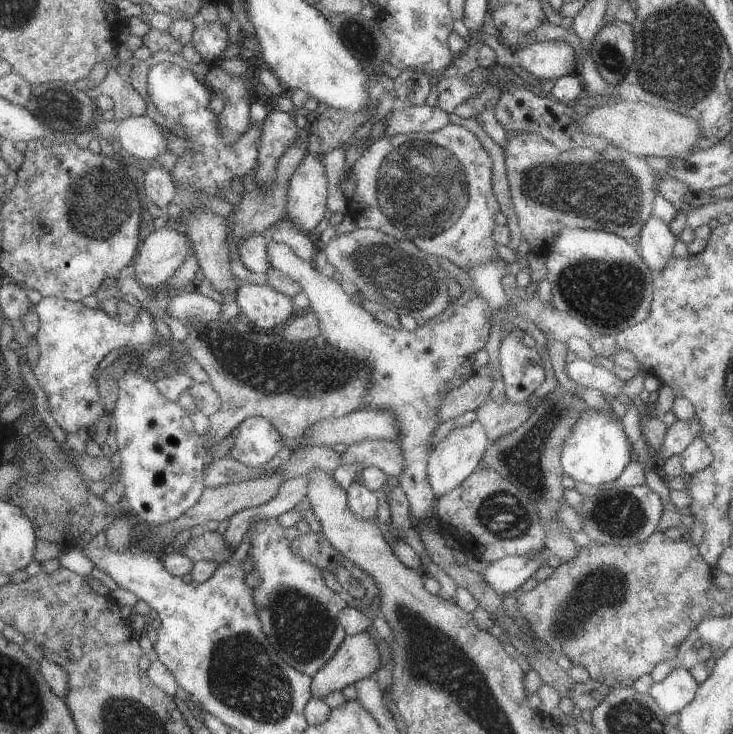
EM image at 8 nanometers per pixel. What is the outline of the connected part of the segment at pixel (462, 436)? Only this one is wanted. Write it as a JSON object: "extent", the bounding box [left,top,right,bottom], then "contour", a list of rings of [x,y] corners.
{"extent":[426,421,490,498],"contour":[[[474,421],[469,426],[462,426],[452,430],[442,442],[433,447],[428,458],[426,474],[428,484],[437,498],[443,496],[458,486],[481,464],[481,459],[490,442],[484,432],[484,426],[479,421]]]}

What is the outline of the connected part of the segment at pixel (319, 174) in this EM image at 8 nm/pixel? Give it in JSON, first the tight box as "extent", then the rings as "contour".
{"extent":[286,147,328,234],"contour":[[[313,147],[292,174],[287,191],[286,217],[307,234],[328,216],[328,180],[322,157]]]}

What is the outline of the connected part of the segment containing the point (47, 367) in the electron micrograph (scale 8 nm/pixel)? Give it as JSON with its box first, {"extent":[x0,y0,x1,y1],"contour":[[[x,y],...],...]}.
{"extent":[32,296,165,434],"contour":[[[58,296],[43,297],[35,308],[40,322],[34,334],[40,351],[32,372],[40,387],[49,395],[47,408],[66,434],[77,433],[80,429],[88,431],[104,414],[94,376],[106,355],[120,348],[165,344],[157,331],[156,319],[144,307],[139,307],[139,314],[132,324],[123,324],[117,317],[110,318],[101,309],[86,308],[81,301],[65,300]]]}

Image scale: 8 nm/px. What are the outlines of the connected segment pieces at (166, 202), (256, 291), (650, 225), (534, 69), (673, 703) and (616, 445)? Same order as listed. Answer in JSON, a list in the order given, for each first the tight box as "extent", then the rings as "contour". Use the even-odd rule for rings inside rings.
[{"extent":[145,164,177,209],"contour":[[[158,164],[150,166],[145,174],[146,194],[159,208],[167,209],[177,194],[170,173]]]},{"extent":[236,284,294,330],"contour":[[[241,284],[236,300],[255,330],[270,330],[288,323],[294,314],[293,298],[277,292],[269,285]]]},{"extent":[637,216,677,275],"contour":[[[652,216],[646,226],[642,228],[637,245],[640,256],[646,266],[653,273],[659,275],[664,272],[668,260],[673,256],[674,245],[677,242],[676,236],[670,231],[669,225]]]},{"extent":[515,38,578,82],"contour":[[[556,38],[525,44],[515,53],[519,59],[518,65],[541,82],[556,81],[577,72],[578,61],[574,48]]]},{"extent":[649,667,700,717],"contour":[[[675,667],[662,682],[653,684],[649,694],[669,717],[682,711],[694,700],[700,685],[689,670]]]},{"extent":[561,408,632,487],"contour":[[[586,408],[580,414],[572,434],[564,443],[561,452],[563,473],[574,481],[598,487],[615,481],[632,462],[632,446],[624,432],[621,419],[610,412],[600,412],[596,408]]]}]

